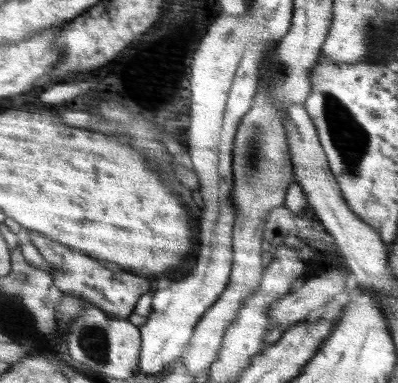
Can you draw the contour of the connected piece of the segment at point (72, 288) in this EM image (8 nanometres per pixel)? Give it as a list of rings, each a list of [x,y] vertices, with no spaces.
[[[29,231],[29,239],[31,243],[37,247],[37,251],[41,253],[43,259],[57,267],[57,271],[53,273],[55,285],[61,289],[63,293],[71,293],[71,295],[81,295],[83,300],[99,306],[102,310],[113,315],[116,318],[128,318],[136,309],[136,304],[139,303],[140,297],[144,296],[149,291],[149,281],[141,275],[135,275],[125,271],[122,273],[113,273],[101,261],[91,259],[89,255],[75,251],[67,245],[61,245],[45,234],[37,233],[37,231]]]

